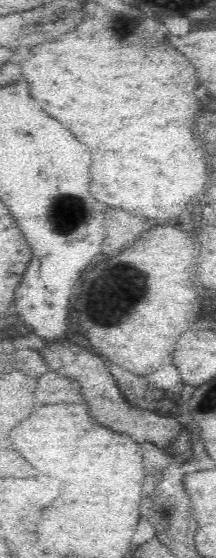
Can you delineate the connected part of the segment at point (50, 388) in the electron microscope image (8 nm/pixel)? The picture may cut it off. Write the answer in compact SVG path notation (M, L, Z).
M48 371L36 386L36 400L40 404L54 404L54 402L84 403L79 384L71 378L64 378L57 372Z

